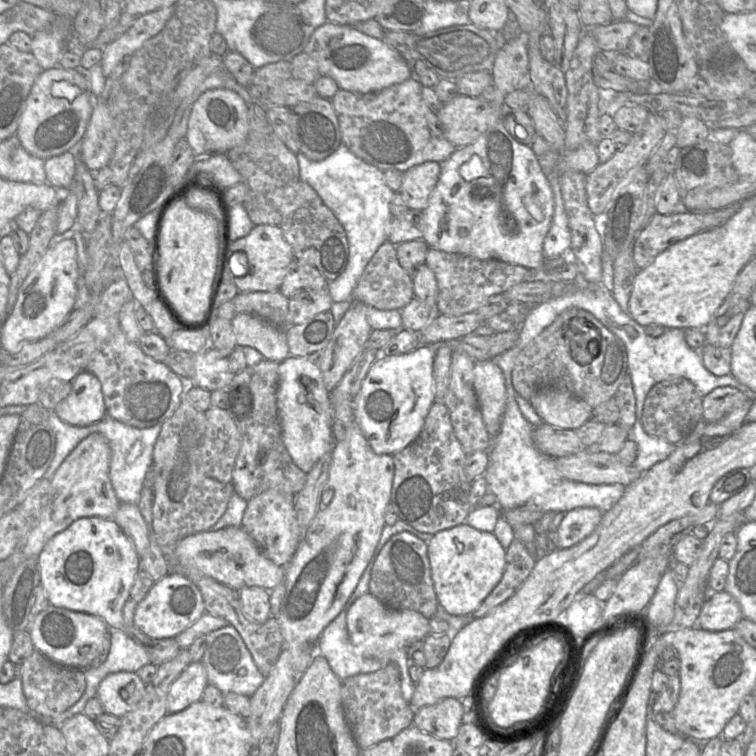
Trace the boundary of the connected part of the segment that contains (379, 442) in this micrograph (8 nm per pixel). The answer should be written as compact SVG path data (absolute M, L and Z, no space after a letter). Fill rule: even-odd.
M420 344L408 353L378 358L371 365L353 401L353 412L355 420L374 453L394 455L410 445L422 431L429 410L435 403L433 377L435 355L435 346Z

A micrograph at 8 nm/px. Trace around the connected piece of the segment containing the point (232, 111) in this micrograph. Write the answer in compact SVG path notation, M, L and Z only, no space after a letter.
M224 88L208 90L194 102L188 118L186 140L195 156L226 154L241 145L248 135L247 104L239 94Z

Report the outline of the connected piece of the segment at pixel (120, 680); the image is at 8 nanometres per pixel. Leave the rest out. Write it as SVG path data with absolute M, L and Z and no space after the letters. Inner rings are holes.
M121 671L107 675L100 683L96 697L106 713L123 717L143 699L146 684L136 672Z

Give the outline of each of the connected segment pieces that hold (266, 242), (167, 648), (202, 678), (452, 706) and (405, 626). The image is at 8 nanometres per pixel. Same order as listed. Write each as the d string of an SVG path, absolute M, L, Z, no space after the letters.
M256 225L245 237L227 243L224 253L224 270L226 274L226 262L231 254L240 251L246 255L248 261L248 272L241 277L235 277L234 283L239 292L272 292L280 290L281 284L289 272L295 256L290 244L283 236L280 226Z
M126 625L124 629L120 630L128 634L135 642L144 647L150 658L150 664L157 667L174 659L181 650L175 638L152 639L134 625Z
M201 661L192 662L172 683L168 698L168 714L185 710L191 704L201 701L209 685L207 670Z
M449 697L414 711L413 726L436 738L452 742L462 725L463 706Z
M370 593L357 598L347 612L346 623L354 648L364 657L384 659L389 653L405 649L417 640L424 640L429 633L430 620L413 610L395 610L385 606Z

